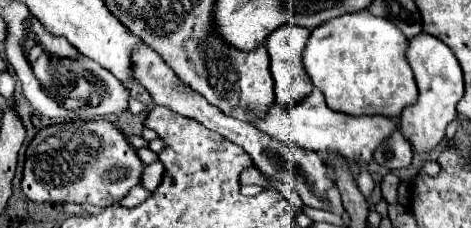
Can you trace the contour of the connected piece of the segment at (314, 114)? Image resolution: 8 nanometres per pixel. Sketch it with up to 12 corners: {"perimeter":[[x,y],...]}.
{"perimeter":[[320,89],[292,109],[272,105],[254,121],[278,141],[336,149],[364,169],[396,131],[390,117],[332,111]]}

